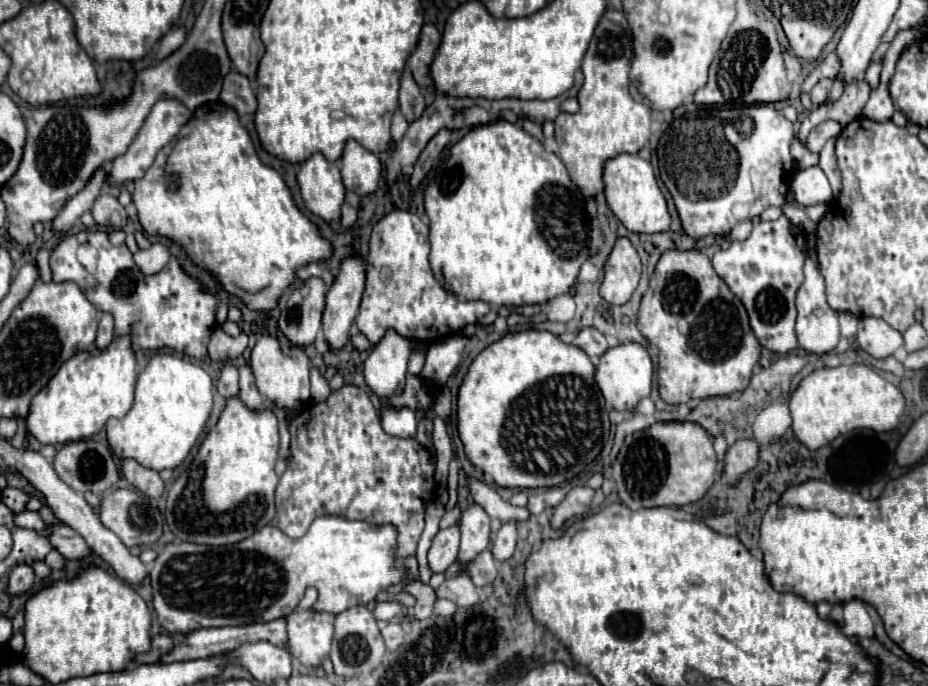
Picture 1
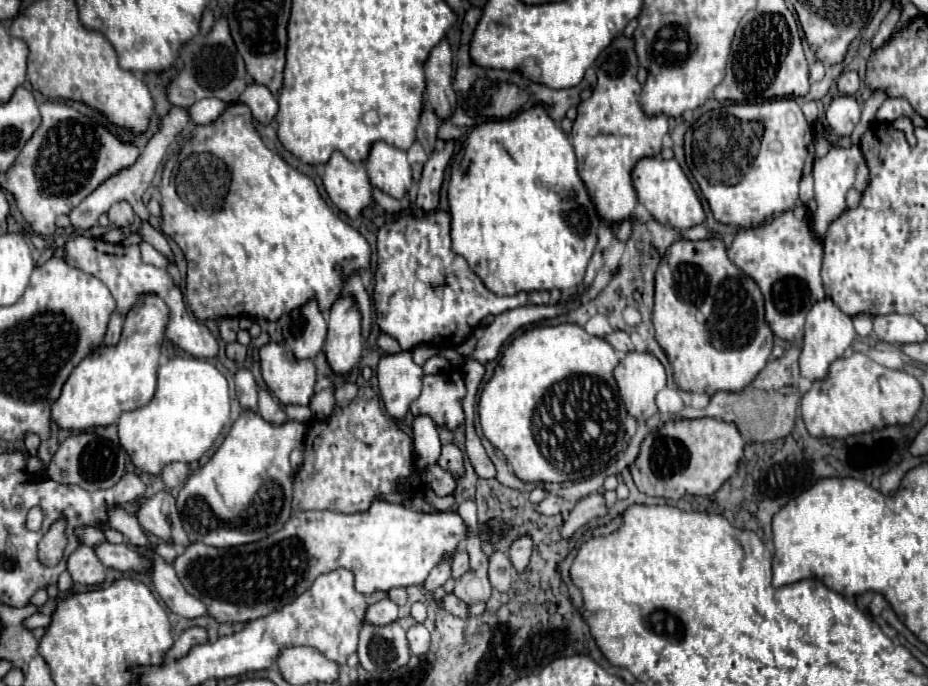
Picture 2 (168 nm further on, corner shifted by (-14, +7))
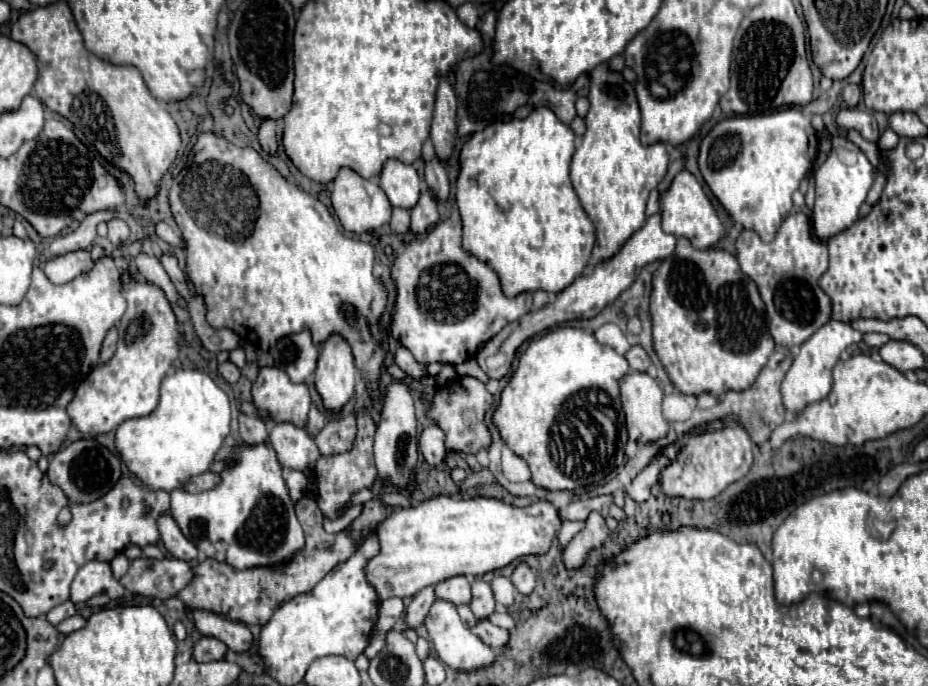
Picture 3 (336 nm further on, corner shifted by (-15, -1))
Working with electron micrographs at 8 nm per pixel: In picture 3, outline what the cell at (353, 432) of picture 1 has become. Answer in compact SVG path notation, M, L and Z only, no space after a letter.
M362 408L356 414L358 420L358 434L354 440L354 446L348 452L342 454L332 454L332 456L320 456L314 468L314 476L318 482L318 494L316 494L316 504L320 506L320 512L324 518L336 520L344 516L344 512L352 504L352 496L360 492L362 488L370 488L374 482L380 482L374 458L372 458L372 444L374 444L374 434L376 434L376 422L372 420L370 412Z

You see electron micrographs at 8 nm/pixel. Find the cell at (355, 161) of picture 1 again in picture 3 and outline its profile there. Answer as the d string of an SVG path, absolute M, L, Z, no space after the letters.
M390 158L384 162L378 180L392 206L412 208L420 198L420 178L410 164Z

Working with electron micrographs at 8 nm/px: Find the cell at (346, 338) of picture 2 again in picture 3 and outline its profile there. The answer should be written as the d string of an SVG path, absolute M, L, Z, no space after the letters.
M332 334L322 346L316 368L316 390L330 410L340 410L354 396L356 360L350 344Z

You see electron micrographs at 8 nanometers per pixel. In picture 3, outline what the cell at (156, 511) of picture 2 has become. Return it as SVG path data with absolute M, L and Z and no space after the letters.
M162 514L162 516L158 518L158 532L160 532L162 544L166 546L166 550L168 550L174 558L186 560L186 562L190 562L190 560L196 558L196 554L198 554L196 546L194 546L190 540L184 538L184 534L180 532L176 520L174 520L170 514Z

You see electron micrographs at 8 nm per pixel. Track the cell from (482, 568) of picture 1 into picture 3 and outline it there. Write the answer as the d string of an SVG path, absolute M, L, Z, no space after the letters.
M496 576L496 578L490 582L490 586L492 586L494 598L496 598L496 602L498 602L500 606L510 606L510 604L512 604L516 588L512 586L510 578L506 578L506 576Z

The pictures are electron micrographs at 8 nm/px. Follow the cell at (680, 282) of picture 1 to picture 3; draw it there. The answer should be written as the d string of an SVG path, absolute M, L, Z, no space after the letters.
M680 238L672 256L664 258L654 272L654 288L650 295L654 350L666 368L670 380L682 394L724 394L730 390L746 390L754 384L760 370L774 352L774 340L764 322L764 302L756 284L742 274L734 254L720 248L698 250L688 238Z

